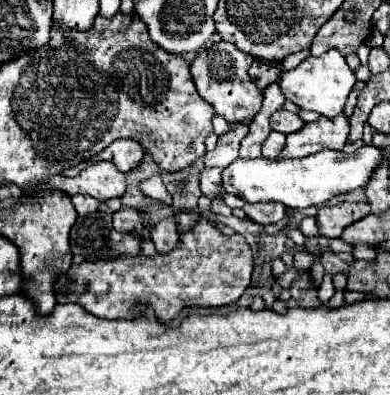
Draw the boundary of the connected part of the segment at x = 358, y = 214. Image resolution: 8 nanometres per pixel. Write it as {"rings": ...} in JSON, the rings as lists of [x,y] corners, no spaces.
{"rings":[[[339,202],[335,206],[323,206],[317,214],[319,232],[327,238],[339,238],[343,228],[365,218],[371,212],[367,202]]]}

